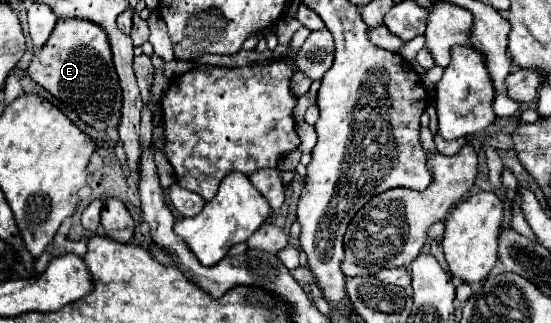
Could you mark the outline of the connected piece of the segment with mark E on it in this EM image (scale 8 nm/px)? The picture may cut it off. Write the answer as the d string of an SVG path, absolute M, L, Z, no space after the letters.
M59 20L47 44L33 56L27 72L39 86L51 92L69 110L73 110L87 126L95 130L113 130L119 126L121 100L123 100L121 86L119 86L119 78L115 76L115 66L111 60L111 46L107 44L107 34L97 24L91 24L87 20Z

